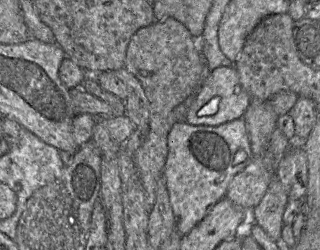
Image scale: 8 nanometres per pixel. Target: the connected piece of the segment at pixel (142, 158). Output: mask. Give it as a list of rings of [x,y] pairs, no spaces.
[[[166,18],[137,30],[126,51],[125,68],[140,81],[150,103],[148,135],[132,154],[149,211],[155,202],[158,180],[166,164],[172,111],[191,94],[197,94],[202,86],[202,54],[197,39],[181,22]]]

